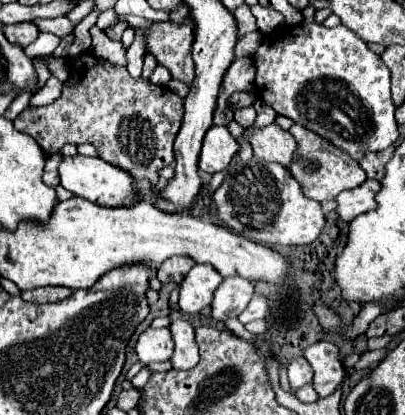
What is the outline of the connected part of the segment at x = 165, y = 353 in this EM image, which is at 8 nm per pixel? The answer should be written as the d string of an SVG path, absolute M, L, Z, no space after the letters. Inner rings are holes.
M148 327L144 333L140 333L136 341L136 353L144 365L154 361L168 361L172 357L174 341L168 327L152 329Z

